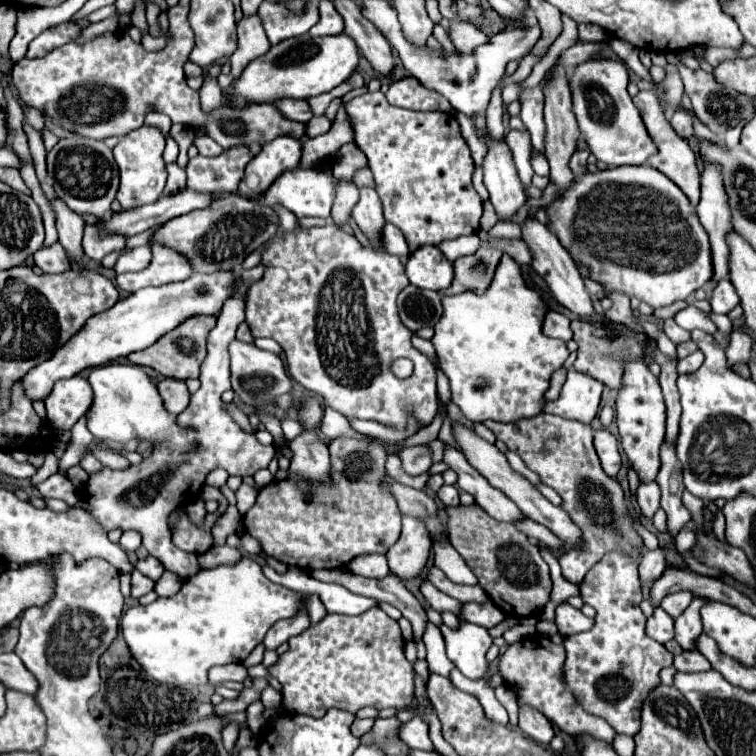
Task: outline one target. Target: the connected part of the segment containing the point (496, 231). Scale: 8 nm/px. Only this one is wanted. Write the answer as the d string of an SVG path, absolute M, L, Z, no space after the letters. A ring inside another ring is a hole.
M499 221L491 231L487 231L487 233L479 231L479 237L481 237L481 241L485 241L485 239L489 239L489 237L521 239L521 237L519 237L519 227L517 227L517 223L513 223L513 221Z

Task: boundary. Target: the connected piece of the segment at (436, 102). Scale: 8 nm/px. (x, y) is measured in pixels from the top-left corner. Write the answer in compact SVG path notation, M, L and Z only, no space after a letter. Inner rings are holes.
M413 77L391 83L385 97L395 107L413 111L445 111L449 115L455 115L449 101L443 101L443 97L439 97L439 93L431 93L431 89L423 89L423 85L419 85L419 81Z

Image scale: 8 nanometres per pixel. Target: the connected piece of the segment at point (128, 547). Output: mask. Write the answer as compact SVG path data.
M125 531L123 535L121 535L121 541L119 541L119 545L125 549L125 551L137 551L137 549L142 544L142 537L137 531Z

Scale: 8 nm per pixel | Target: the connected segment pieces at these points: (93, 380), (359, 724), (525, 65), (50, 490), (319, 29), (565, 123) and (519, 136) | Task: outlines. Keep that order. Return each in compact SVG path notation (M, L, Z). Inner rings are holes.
M107 363L103 367L93 367L89 373L89 383L93 387L95 399L87 413L87 427L97 439L127 443L129 439L139 437L151 439L155 443L169 443L171 449L191 449L191 431L177 427L175 417L163 407L157 385L143 371L143 367L131 363Z
M356 719L353 723L353 727L351 727L351 731L353 731L355 737L361 737L363 733L367 733L367 731L373 727L373 723L375 723L375 719Z
M529 53L524 56L515 71L515 73L511 76L504 77L503 79L503 87L510 85L512 83L517 83L524 81L531 73L534 65L539 61L538 57L535 57L533 54Z
M59 473L47 477L43 483L37 485L37 489L39 489L41 497L63 499L67 505L75 505L75 503L79 501L79 497L77 497L77 489L73 487L73 483L71 483L67 477L59 475Z
M321 1L319 3L319 11L321 11L321 19L315 27L311 27L311 35L313 37L321 37L321 35L339 35L343 33L343 19L339 17L333 1Z
M553 67L553 79L543 89L543 93L545 93L545 127L547 127L543 153L551 165L551 175L549 175L551 181L557 183L561 187L561 191L565 191L573 181L573 173L567 169L567 161L569 161L571 153L575 153L577 139L581 137L581 131L577 127L577 121L575 121L575 115L571 109L571 91L569 91L563 67Z
M509 131L505 141L511 145L513 157L515 157L515 165L519 171L519 177L523 181L523 185L531 185L531 177L533 177L533 169L529 165L529 155L531 155L531 141L529 141L529 133L527 131Z

